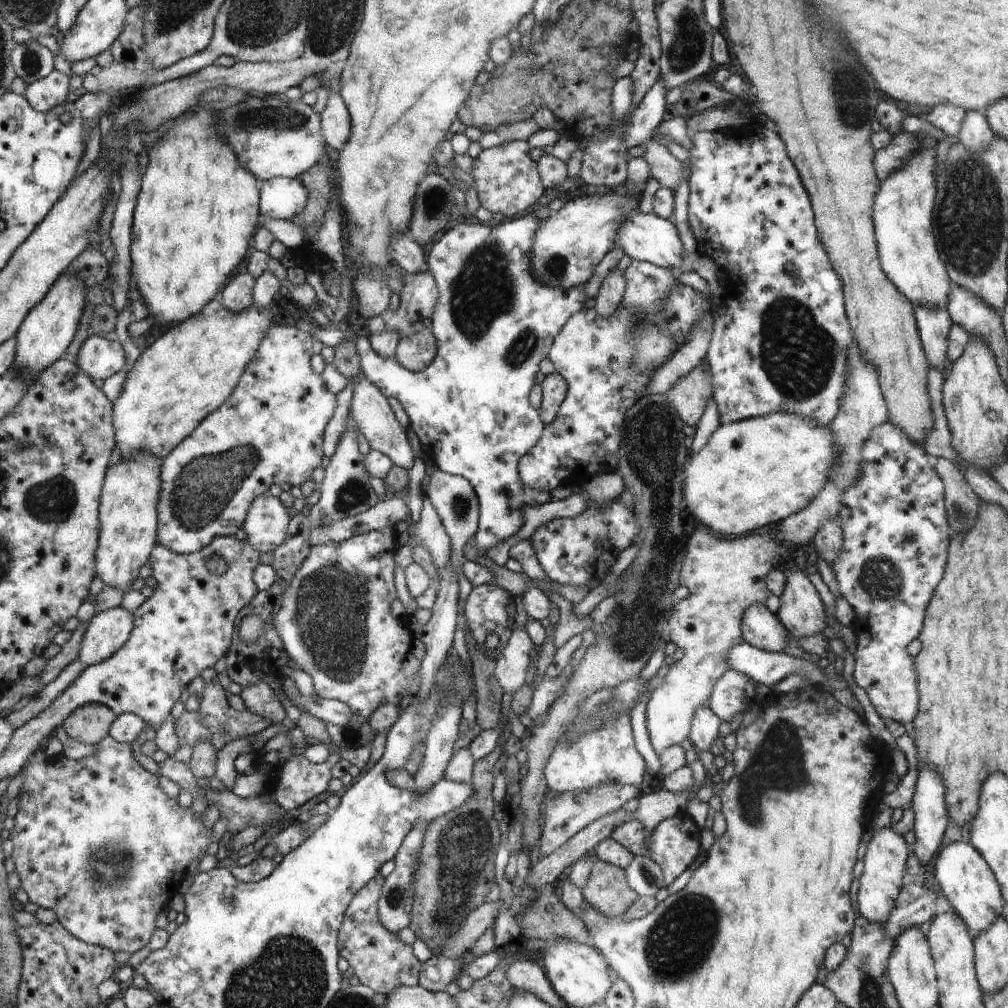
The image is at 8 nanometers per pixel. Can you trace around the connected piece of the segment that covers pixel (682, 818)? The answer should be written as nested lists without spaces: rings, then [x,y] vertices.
[[[683,810],[659,822],[650,832],[650,836],[646,836],[643,832],[643,825],[638,820],[632,819],[628,823],[616,827],[611,837],[622,846],[627,847],[634,856],[647,856],[656,862],[662,869],[663,882],[666,887],[672,884],[694,862],[694,858],[700,852],[700,830],[694,824],[689,813]]]

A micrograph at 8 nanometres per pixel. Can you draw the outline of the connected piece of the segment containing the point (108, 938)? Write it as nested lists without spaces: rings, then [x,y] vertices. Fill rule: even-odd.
[[[110,734],[110,735],[108,735],[108,736],[107,736],[107,737],[106,737],[106,738],[105,738],[105,739],[104,739],[104,740],[103,740],[103,741],[102,741],[102,742],[101,742],[101,743],[100,743],[100,744],[99,744],[99,745],[98,745],[98,746],[97,746],[97,747],[98,747],[98,751],[97,751],[97,753],[96,753],[96,754],[94,754],[94,755],[92,755],[92,756],[89,756],[89,757],[84,757],[84,758],[82,758],[82,759],[79,759],[79,760],[74,760],[74,759],[72,759],[72,758],[67,758],[67,757],[65,757],[65,756],[61,756],[61,755],[60,755],[60,756],[57,756],[57,757],[54,757],[54,758],[50,758],[50,756],[47,756],[47,755],[46,755],[46,753],[45,753],[45,749],[44,749],[44,750],[42,750],[42,751],[39,751],[39,752],[38,752],[38,753],[37,753],[37,754],[36,754],[36,755],[35,755],[35,756],[34,756],[34,757],[33,757],[33,758],[32,758],[32,760],[31,760],[31,762],[30,762],[30,764],[31,764],[31,766],[30,766],[30,767],[29,767],[29,772],[28,772],[28,773],[27,773],[27,781],[26,781],[26,782],[25,782],[25,787],[24,787],[24,790],[23,790],[23,793],[22,793],[22,794],[21,794],[21,796],[20,796],[20,798],[21,798],[21,803],[20,803],[20,810],[19,810],[19,812],[18,812],[18,814],[17,814],[17,815],[16,815],[16,818],[15,818],[15,822],[16,822],[16,826],[15,826],[15,828],[14,828],[14,830],[13,830],[13,831],[12,831],[12,833],[11,833],[11,836],[10,836],[10,837],[11,837],[11,839],[12,839],[12,841],[13,841],[13,842],[14,842],[14,852],[13,852],[13,854],[12,854],[12,855],[13,855],[13,860],[14,860],[14,862],[15,862],[15,864],[16,864],[16,870],[17,870],[17,872],[18,872],[18,874],[19,874],[19,876],[20,876],[20,879],[21,879],[21,884],[22,884],[22,887],[23,887],[23,888],[24,888],[24,889],[25,889],[25,890],[26,890],[26,892],[27,892],[27,894],[28,894],[28,895],[29,895],[29,898],[30,898],[30,900],[31,900],[31,901],[32,901],[32,902],[34,902],[34,903],[36,903],[36,904],[38,904],[38,905],[39,905],[39,906],[40,906],[40,907],[44,907],[44,908],[47,908],[47,909],[54,909],[54,910],[55,910],[55,911],[56,911],[56,912],[57,912],[57,915],[58,915],[58,916],[59,916],[59,920],[60,920],[60,921],[62,921],[62,922],[63,922],[63,923],[64,923],[64,926],[65,926],[65,927],[67,927],[67,929],[68,929],[68,930],[69,930],[69,931],[72,931],[72,934],[75,934],[75,935],[76,935],[76,936],[77,936],[77,937],[78,937],[78,938],[81,938],[81,939],[84,939],[84,940],[85,940],[85,941],[86,941],[86,942],[89,942],[89,943],[92,943],[92,944],[95,944],[95,945],[100,945],[100,946],[105,946],[105,947],[106,947],[106,948],[111,948],[111,949],[112,949],[112,950],[113,950],[113,951],[116,951],[116,952],[128,952],[128,954],[134,954],[134,952],[138,952],[138,950],[142,950],[142,948],[144,948],[144,946],[150,946],[150,944],[151,944],[151,942],[152,942],[152,939],[153,939],[153,936],[154,936],[154,933],[155,933],[155,932],[156,932],[156,931],[157,931],[157,930],[158,930],[158,929],[159,929],[159,928],[158,928],[158,916],[160,916],[160,914],[162,914],[162,912],[164,912],[164,909],[168,909],[168,906],[169,906],[169,904],[170,904],[170,902],[172,902],[172,900],[174,900],[174,898],[176,898],[176,896],[178,896],[178,894],[180,894],[180,893],[182,893],[182,892],[183,892],[183,886],[184,886],[184,883],[185,883],[185,882],[186,882],[186,881],[187,881],[187,878],[188,878],[188,877],[189,877],[189,875],[190,875],[190,866],[192,866],[192,864],[194,864],[194,862],[196,862],[196,860],[200,860],[200,858],[204,858],[204,857],[205,857],[205,856],[206,856],[206,855],[208,855],[208,850],[210,850],[210,844],[212,844],[212,834],[214,834],[214,832],[212,832],[212,829],[213,829],[213,828],[209,828],[209,827],[208,827],[208,826],[206,826],[206,824],[204,824],[204,816],[203,816],[203,815],[198,815],[198,814],[194,814],[194,812],[193,812],[193,811],[192,811],[192,807],[187,807],[187,808],[182,808],[182,806],[180,806],[180,802],[178,802],[178,796],[177,796],[177,797],[172,797],[172,798],[170,798],[170,796],[168,796],[168,794],[166,794],[166,792],[164,792],[164,790],[163,790],[163,789],[162,789],[162,786],[160,786],[160,774],[153,774],[153,773],[152,773],[152,772],[149,772],[149,771],[148,771],[148,770],[146,770],[146,768],[144,768],[144,766],[142,766],[142,764],[140,764],[140,762],[138,762],[138,758],[136,758],[136,756],[134,756],[134,752],[132,752],[132,743],[125,743],[125,742],[120,742],[120,741],[119,741],[119,740],[116,740],[116,739],[115,739],[115,738],[114,738],[114,737],[113,737],[113,736],[112,736],[112,735],[111,735],[111,734]],[[94,856],[96,856],[96,872],[98,872],[98,874],[94,874],[94,872],[92,872],[92,870],[94,870],[94,866],[92,866],[92,864],[90,864],[90,862],[92,862],[92,858],[94,858]],[[124,874],[126,874],[126,876],[128,876],[128,880],[120,880],[120,878],[122,878],[122,876],[124,876]]]

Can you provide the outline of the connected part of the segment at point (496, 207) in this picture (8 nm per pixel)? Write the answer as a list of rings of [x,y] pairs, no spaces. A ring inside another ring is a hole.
[[[508,141],[503,145],[482,150],[472,159],[472,171],[467,179],[477,190],[480,206],[490,212],[500,212],[504,216],[518,216],[532,208],[543,196],[543,187],[537,161],[530,155],[528,141]]]

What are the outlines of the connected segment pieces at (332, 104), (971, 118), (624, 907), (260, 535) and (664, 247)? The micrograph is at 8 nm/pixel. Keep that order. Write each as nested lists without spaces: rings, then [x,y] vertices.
[[[334,88],[334,91],[330,92],[321,113],[323,114],[323,133],[328,144],[340,150],[350,140],[352,123],[347,103],[344,102],[343,95],[338,90]]]
[[[967,111],[958,140],[968,152],[986,150],[996,138],[984,114]]]
[[[598,858],[581,890],[584,902],[615,919],[628,912],[640,896],[627,882],[626,870]]]
[[[263,494],[252,501],[244,529],[246,540],[259,552],[273,552],[287,537],[291,516],[276,496]]]
[[[639,210],[631,213],[619,228],[617,246],[622,247],[622,250],[631,259],[646,261],[655,264],[657,267],[677,271],[680,271],[685,256],[675,224],[654,213],[646,214]]]

